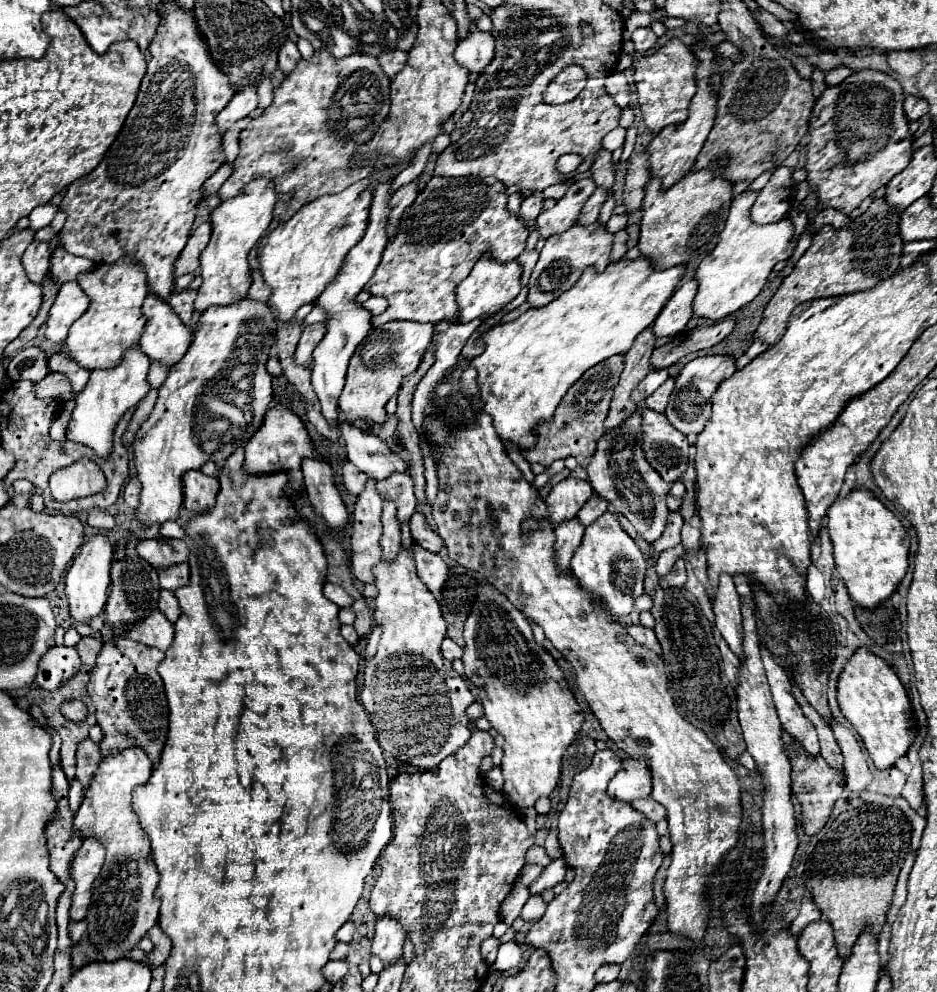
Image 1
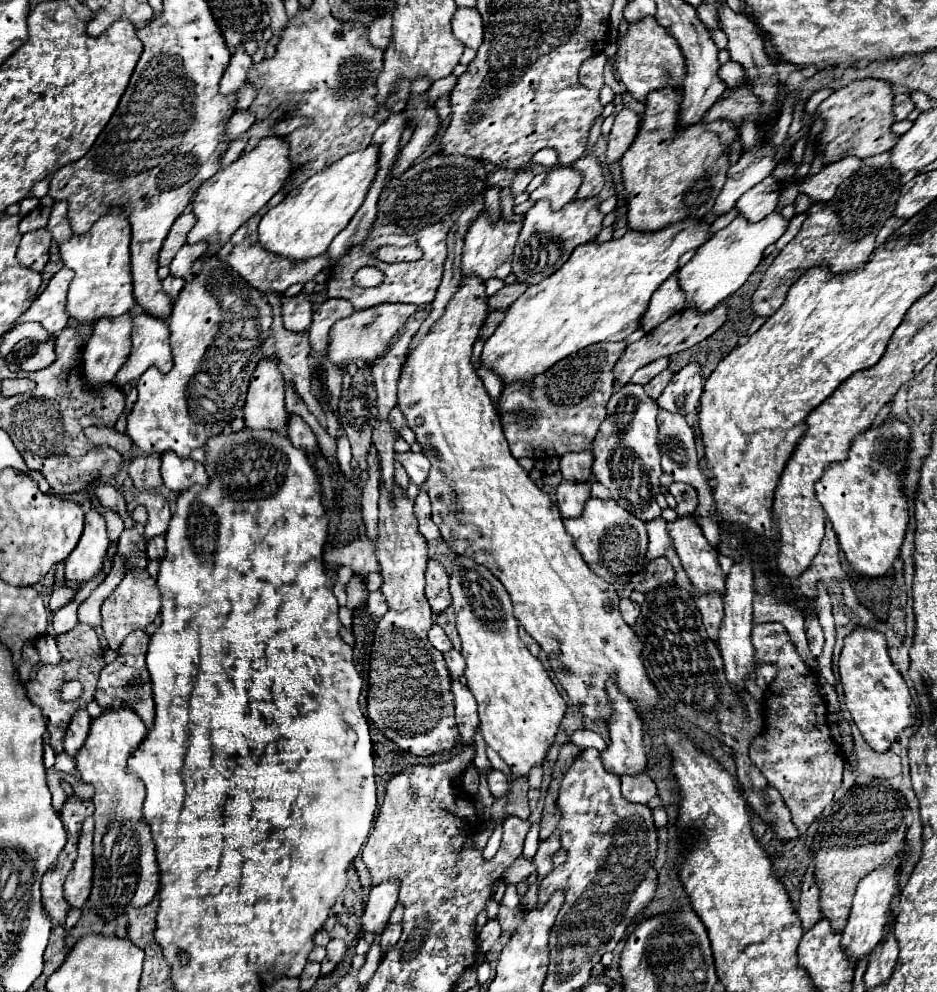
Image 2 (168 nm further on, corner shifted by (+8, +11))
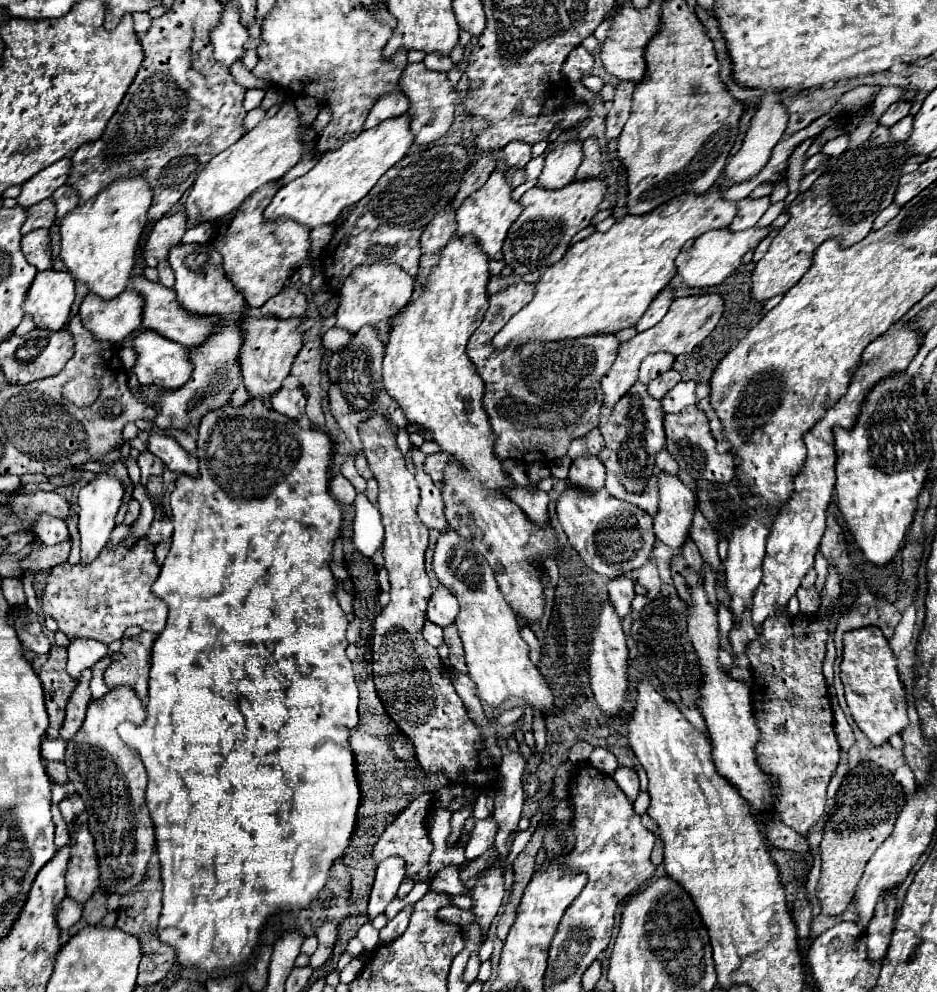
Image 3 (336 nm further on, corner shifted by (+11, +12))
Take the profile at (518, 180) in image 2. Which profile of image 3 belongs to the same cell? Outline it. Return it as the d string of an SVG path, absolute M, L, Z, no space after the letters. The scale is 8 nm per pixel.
M512 142L504 146L504 160L508 168L518 168L522 170L530 160L532 160L532 146L524 144L524 142Z

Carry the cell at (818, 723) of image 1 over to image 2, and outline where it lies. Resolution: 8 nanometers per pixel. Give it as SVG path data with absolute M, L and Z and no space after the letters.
M757 665L755 683L757 683L759 689L765 689L773 681L773 677L775 677L775 669L771 669L771 665Z

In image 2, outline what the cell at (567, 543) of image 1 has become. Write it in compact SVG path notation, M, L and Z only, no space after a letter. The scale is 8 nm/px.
M563 481L557 487L557 505L563 519L575 519L583 511L585 501L591 497L591 483L575 485L575 481Z

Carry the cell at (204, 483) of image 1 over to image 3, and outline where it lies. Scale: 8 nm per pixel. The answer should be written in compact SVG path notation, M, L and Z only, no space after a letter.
M154 434L150 436L148 450L156 454L164 466L176 474L188 474L192 478L198 478L198 458L194 454L188 454L172 436Z

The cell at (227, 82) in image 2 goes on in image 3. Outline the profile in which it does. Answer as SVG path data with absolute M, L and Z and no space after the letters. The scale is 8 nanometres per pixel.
M228 6L222 12L222 22L212 30L212 46L216 60L230 68L234 62L244 58L244 44L248 42L248 30L240 24L236 6Z

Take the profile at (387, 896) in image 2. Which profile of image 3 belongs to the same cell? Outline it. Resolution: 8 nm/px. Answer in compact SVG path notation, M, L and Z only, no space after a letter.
M398 856L388 858L378 866L370 902L368 902L368 918L370 920L374 920L378 914L384 912L386 904L396 896L402 880L404 880L404 860L400 860Z

